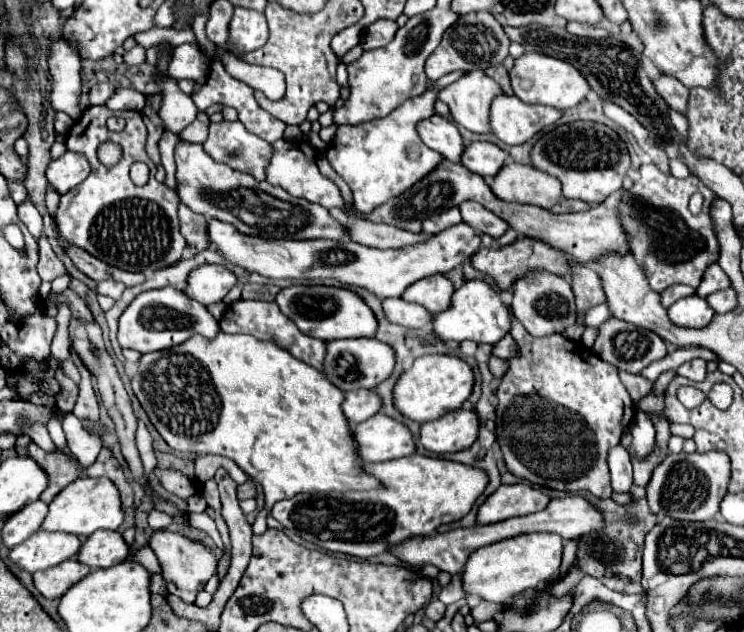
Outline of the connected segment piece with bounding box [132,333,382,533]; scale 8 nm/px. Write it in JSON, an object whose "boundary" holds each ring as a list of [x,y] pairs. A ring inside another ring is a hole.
{"boundary":[[[218,333],[214,341],[192,337],[174,349],[142,355],[140,369],[132,379],[132,389],[148,413],[152,425],[162,439],[178,451],[196,455],[222,455],[232,459],[252,481],[264,489],[265,506],[259,511],[254,533],[264,533],[267,516],[276,501],[290,499],[298,493],[328,493],[328,491],[370,491],[380,489],[380,481],[362,469],[354,431],[342,413],[344,391],[332,385],[314,367],[290,357],[286,349],[270,341],[258,341],[250,335]],[[344,443],[354,445],[354,453],[344,455]]]}

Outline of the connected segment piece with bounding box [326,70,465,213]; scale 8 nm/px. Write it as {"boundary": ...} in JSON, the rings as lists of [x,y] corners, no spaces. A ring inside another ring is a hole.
{"boundary":[[[461,70],[455,71],[445,75],[444,79],[438,79],[436,85],[430,87],[422,97],[412,97],[410,101],[404,101],[388,117],[360,125],[338,125],[334,139],[326,149],[326,159],[352,189],[354,207],[358,211],[370,213],[370,209],[376,209],[378,205],[382,205],[382,201],[388,201],[390,197],[398,197],[402,189],[408,189],[408,185],[414,185],[414,181],[420,181],[426,173],[436,169],[442,159],[438,157],[438,153],[430,151],[424,145],[416,131],[416,125],[436,115],[434,103],[438,89],[455,82],[464,73]]]}

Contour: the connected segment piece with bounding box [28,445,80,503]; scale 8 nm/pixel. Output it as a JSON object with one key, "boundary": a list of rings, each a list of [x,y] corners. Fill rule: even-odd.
{"boundary":[[[30,445],[28,447],[28,453],[30,453],[32,459],[36,459],[44,467],[44,471],[50,477],[48,489],[40,495],[42,501],[48,501],[50,503],[56,497],[56,493],[60,493],[68,483],[72,483],[80,475],[78,463],[70,455],[62,453],[60,449],[48,453],[48,451],[40,449],[38,445]]]}

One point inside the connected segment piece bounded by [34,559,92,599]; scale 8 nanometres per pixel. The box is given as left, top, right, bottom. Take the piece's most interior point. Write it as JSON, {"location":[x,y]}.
{"location":[54,582]}

